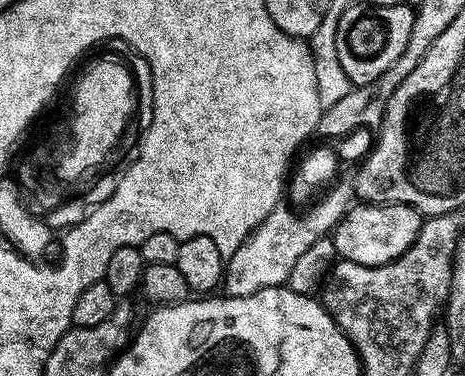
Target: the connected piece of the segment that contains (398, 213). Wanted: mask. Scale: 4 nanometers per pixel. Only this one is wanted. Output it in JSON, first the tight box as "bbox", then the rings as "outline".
{"bbox":[331,203,423,267],"outline":[[[357,203],[346,213],[331,236],[340,260],[375,267],[399,259],[399,255],[403,255],[403,251],[407,251],[407,247],[415,243],[421,230],[422,220],[423,215],[419,210],[412,209],[409,205]]]}

